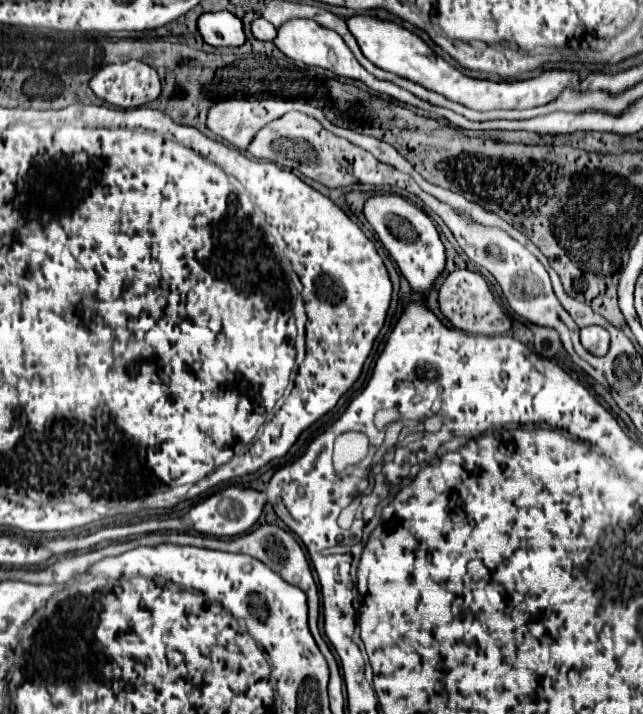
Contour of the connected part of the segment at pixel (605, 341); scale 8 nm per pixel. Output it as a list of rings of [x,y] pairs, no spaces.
[[[586,326],[580,330],[582,346],[594,356],[604,356],[610,348],[610,334],[602,326]]]

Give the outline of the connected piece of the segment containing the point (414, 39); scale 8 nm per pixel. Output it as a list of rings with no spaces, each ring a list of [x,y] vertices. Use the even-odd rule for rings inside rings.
[[[352,16],[348,20],[348,28],[354,34],[354,38],[358,40],[362,54],[378,68],[388,70],[400,78],[406,78],[426,90],[442,94],[448,100],[458,102],[472,110],[482,110],[482,112],[498,110],[498,108],[524,110],[524,108],[548,104],[548,102],[556,100],[562,94],[562,90],[568,86],[570,80],[564,74],[572,74],[572,72],[562,72],[562,70],[550,70],[550,72],[542,72],[540,76],[536,76],[532,80],[524,80],[524,82],[474,80],[474,78],[468,78],[464,74],[464,70],[450,66],[446,60],[436,56],[432,52],[432,48],[428,44],[424,44],[416,34],[412,34],[410,30],[406,30],[394,22],[386,22],[386,20],[378,20],[378,18],[370,18],[370,16]]]

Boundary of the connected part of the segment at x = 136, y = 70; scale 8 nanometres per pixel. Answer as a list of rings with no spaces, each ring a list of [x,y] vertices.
[[[140,60],[102,66],[90,80],[92,92],[118,108],[138,108],[158,98],[160,78]]]

